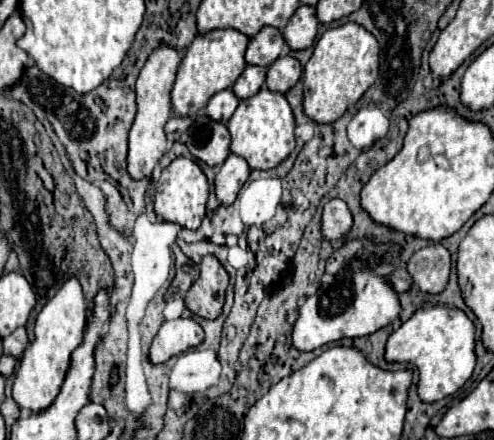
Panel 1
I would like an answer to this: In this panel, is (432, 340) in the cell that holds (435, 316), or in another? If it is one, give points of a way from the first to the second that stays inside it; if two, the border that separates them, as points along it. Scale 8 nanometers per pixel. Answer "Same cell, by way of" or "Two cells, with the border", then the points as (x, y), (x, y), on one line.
Same cell, by way of (431, 327)

